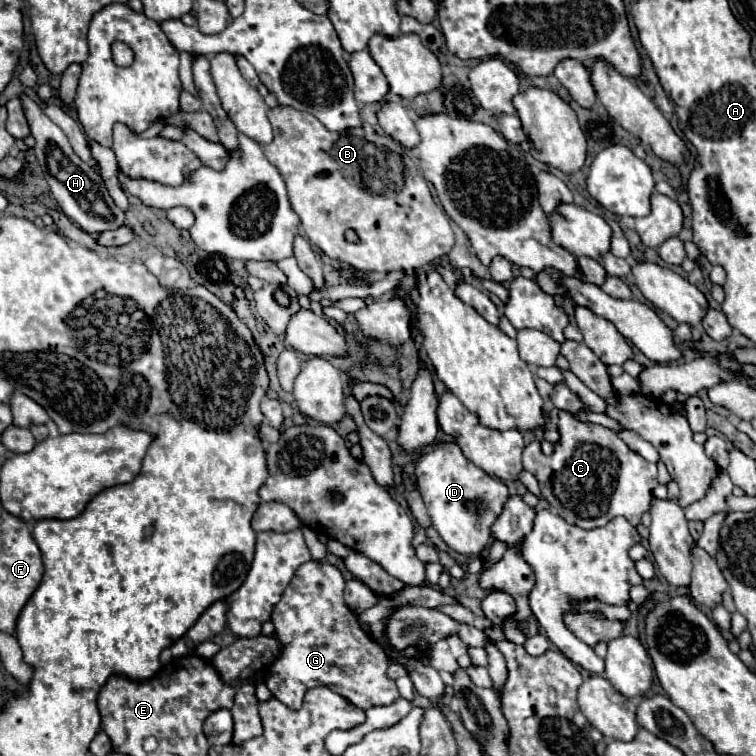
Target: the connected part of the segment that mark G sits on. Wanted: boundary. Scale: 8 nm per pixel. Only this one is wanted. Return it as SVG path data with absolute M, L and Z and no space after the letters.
M311 559L295 571L281 601L273 609L283 653L267 669L265 685L289 709L301 709L305 691L317 685L337 687L337 693L359 709L389 705L399 697L395 681L387 677L389 657L385 649L363 633L355 613L343 601L343 587L345 579L337 567Z

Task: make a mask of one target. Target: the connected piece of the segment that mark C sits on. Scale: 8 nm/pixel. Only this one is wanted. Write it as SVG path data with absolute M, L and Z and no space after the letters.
M559 411L557 429L559 429L561 439L557 441L551 455L545 455L541 451L533 453L533 443L523 449L523 469L537 477L541 497L551 505L551 511L561 515L567 523L583 527L583 529L603 527L613 517L625 517L631 525L639 525L641 515L645 511L649 511L649 507L651 507L653 489L659 485L657 483L657 465L653 465L653 463L645 461L641 455L633 453L615 431L601 427L601 425L583 423L571 413Z

